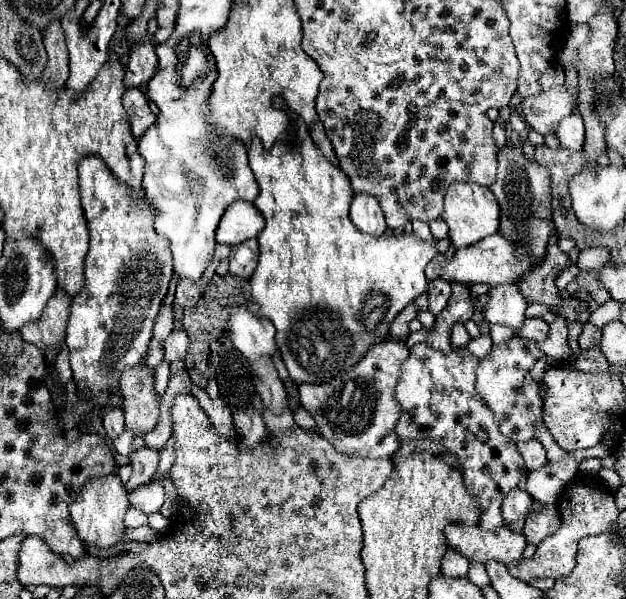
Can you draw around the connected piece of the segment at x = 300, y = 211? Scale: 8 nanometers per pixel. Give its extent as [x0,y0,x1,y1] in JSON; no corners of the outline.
[248,116,438,384]

